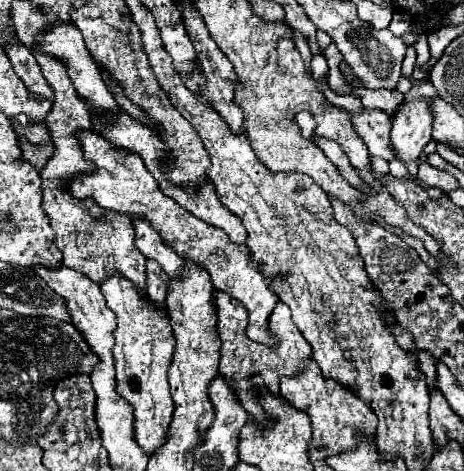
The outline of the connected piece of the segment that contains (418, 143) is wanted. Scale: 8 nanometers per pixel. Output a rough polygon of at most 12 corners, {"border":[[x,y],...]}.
{"border":[[428,100],[402,104],[392,118],[396,160],[414,162],[432,140]]}

